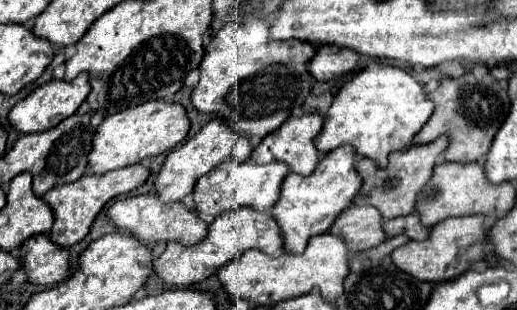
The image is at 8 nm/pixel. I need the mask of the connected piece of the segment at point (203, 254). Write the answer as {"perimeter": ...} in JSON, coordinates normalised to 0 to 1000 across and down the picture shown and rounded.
{"perimeter":[[[462,668],[462,674],[435,681],[431,694],[420,694],[420,706],[404,726],[400,771],[366,797],[331,777],[319,816],[296,842],[296,868],[319,913],[362,926],[416,887],[431,855],[466,829],[482,803],[505,803],[516,823],[547,816],[547,758],[520,674],[501,681],[493,668]]]}

